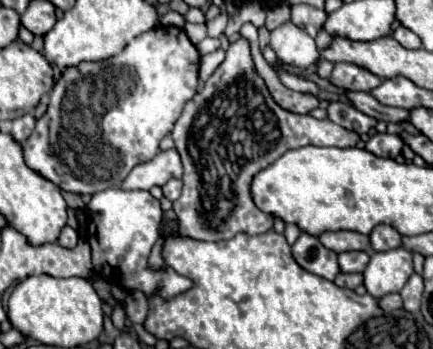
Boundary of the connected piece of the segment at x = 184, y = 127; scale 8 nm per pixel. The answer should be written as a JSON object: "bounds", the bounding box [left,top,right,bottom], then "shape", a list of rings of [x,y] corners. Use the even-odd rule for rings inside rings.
{"bounds":[172,37,360,241],"shape":[[[240,37],[236,43],[228,47],[224,63],[208,77],[202,91],[198,91],[186,103],[182,115],[178,117],[172,129],[176,151],[180,153],[184,163],[184,177],[182,177],[184,187],[182,187],[182,195],[174,201],[174,211],[176,217],[180,219],[180,233],[192,239],[222,241],[234,237],[236,233],[248,233],[248,235],[266,233],[268,229],[272,229],[272,217],[254,205],[250,195],[252,177],[258,171],[266,169],[276,159],[280,159],[290,149],[298,149],[306,145],[354,147],[360,139],[354,131],[338,127],[330,119],[314,119],[310,115],[298,115],[278,107],[278,103],[274,103],[272,95],[266,91],[262,81],[264,79],[260,79],[260,75],[254,69],[250,43],[244,37]]]}

